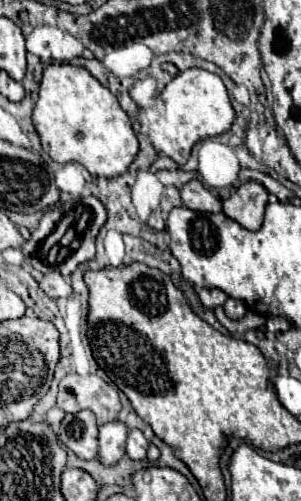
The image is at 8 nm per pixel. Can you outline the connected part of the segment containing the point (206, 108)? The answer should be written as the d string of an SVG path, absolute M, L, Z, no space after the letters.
M188 69L178 73L162 89L162 93L156 95L152 107L138 111L138 121L158 153L164 153L178 165L184 165L196 141L226 133L232 127L234 109L228 91L218 75L204 69Z

